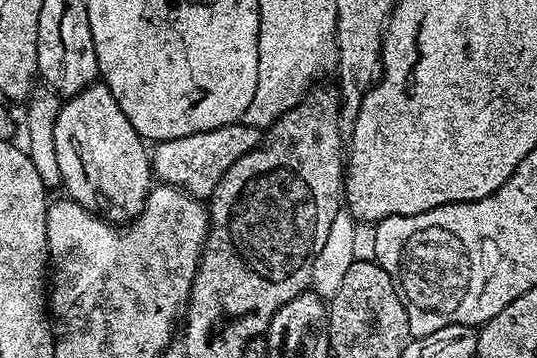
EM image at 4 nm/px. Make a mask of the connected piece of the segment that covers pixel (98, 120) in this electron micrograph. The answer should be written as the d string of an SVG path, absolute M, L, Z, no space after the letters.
M90 84L76 96L62 101L53 130L53 142L57 150L57 166L63 179L62 187L67 188L66 195L70 199L108 222L131 222L139 217L153 187L149 148L137 130L133 130L129 118L125 118L121 106L117 106L117 98L113 98L106 84Z

